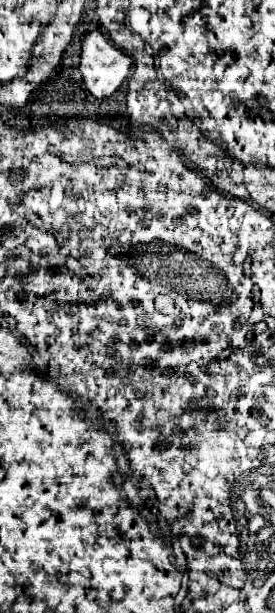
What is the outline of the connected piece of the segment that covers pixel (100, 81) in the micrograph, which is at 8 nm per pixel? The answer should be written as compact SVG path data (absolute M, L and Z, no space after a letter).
M95 30L83 40L79 70L87 90L95 98L113 96L125 82L131 64L131 58L115 48L115 44L111 44L101 32Z

